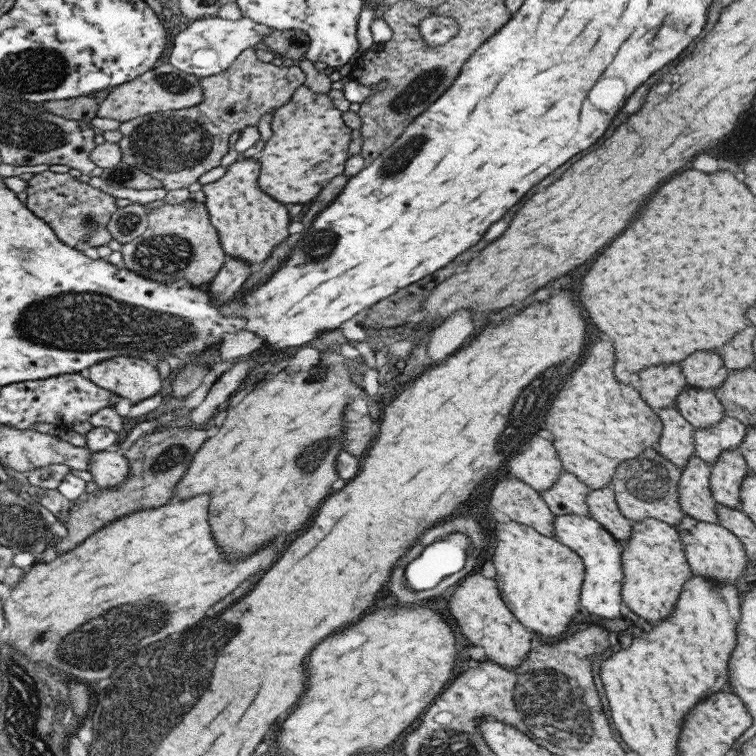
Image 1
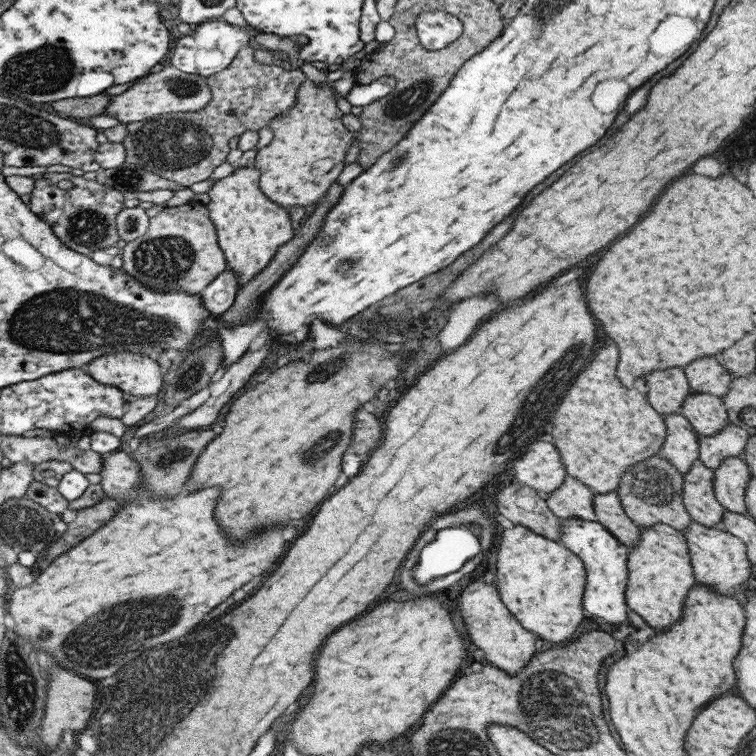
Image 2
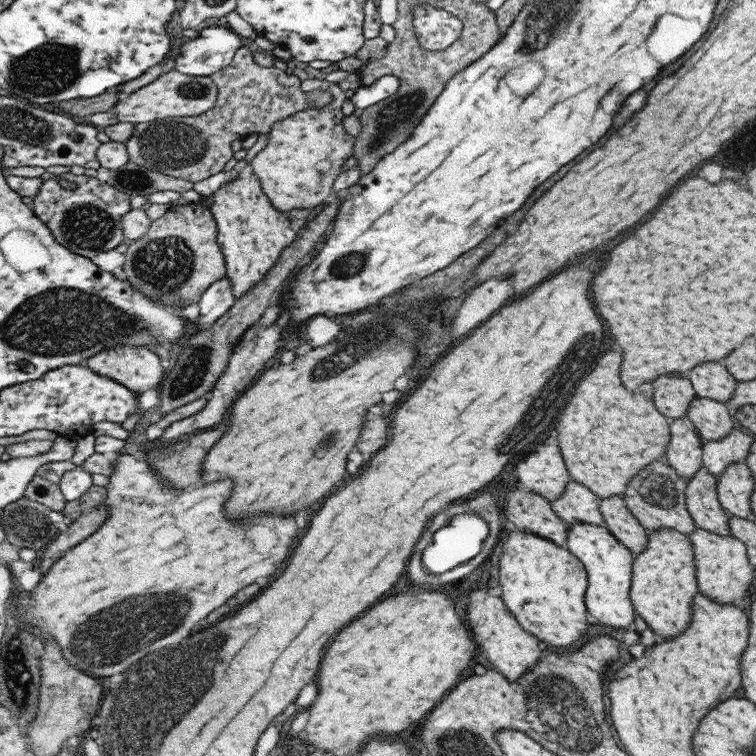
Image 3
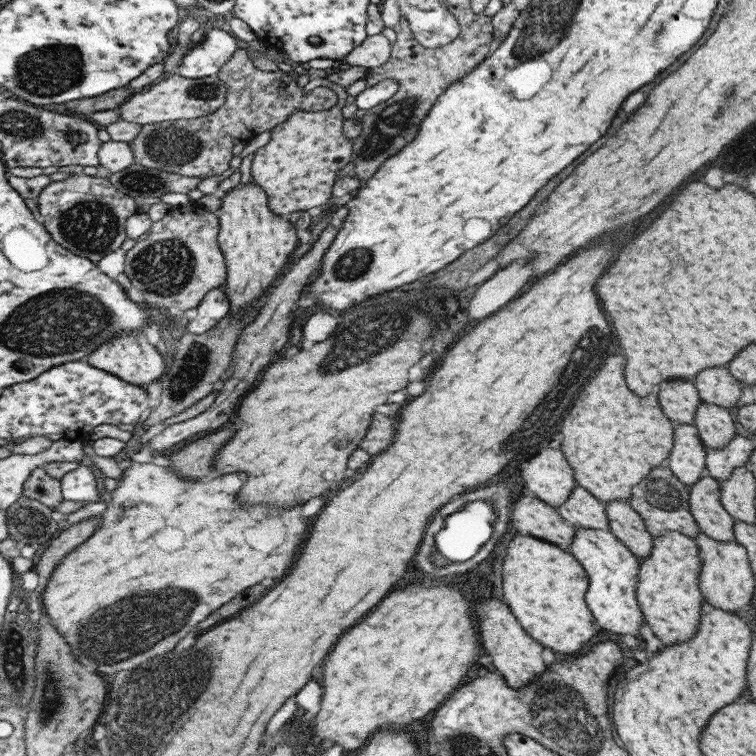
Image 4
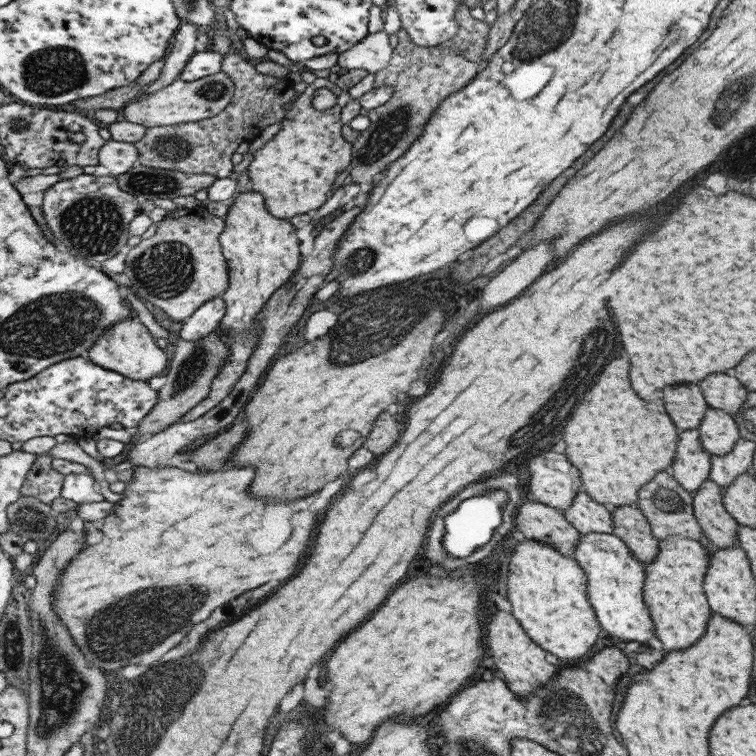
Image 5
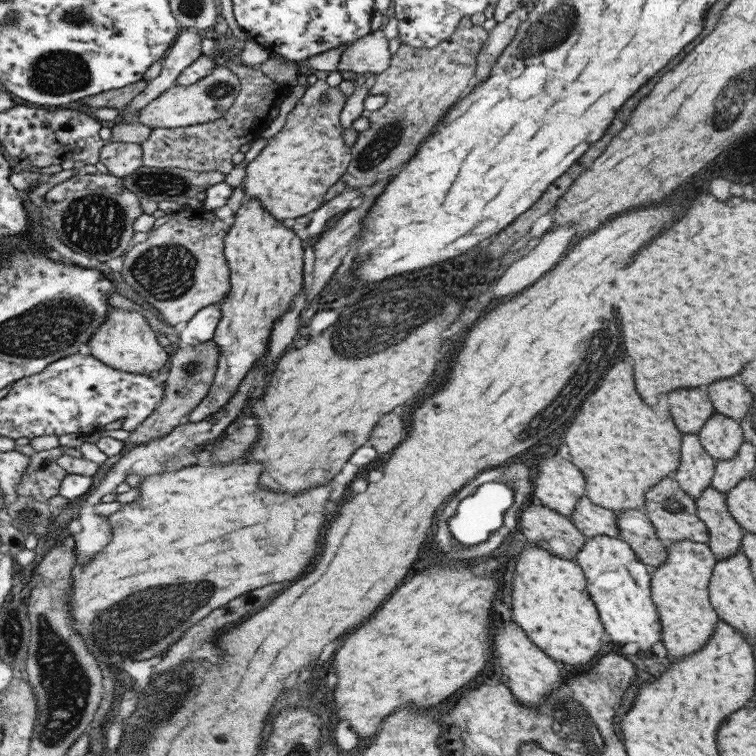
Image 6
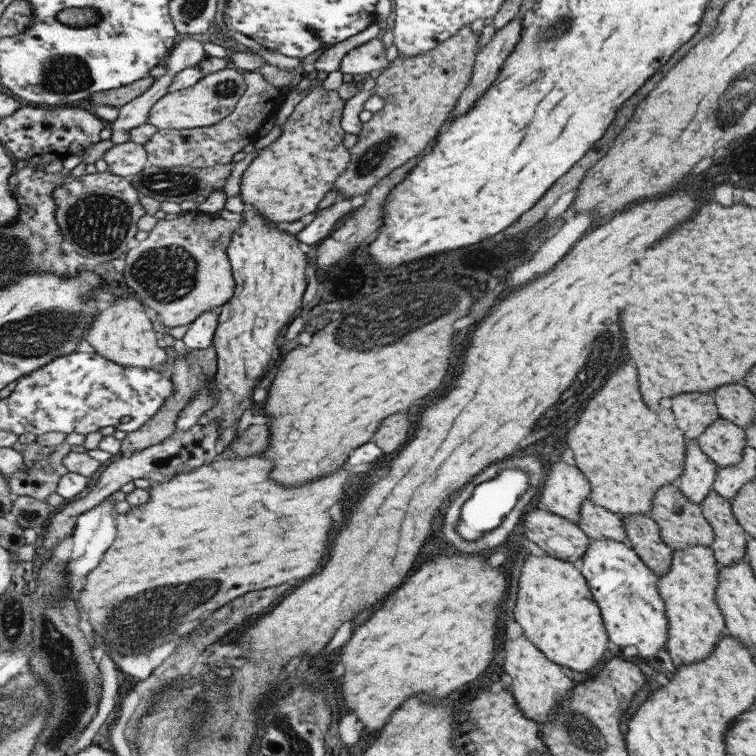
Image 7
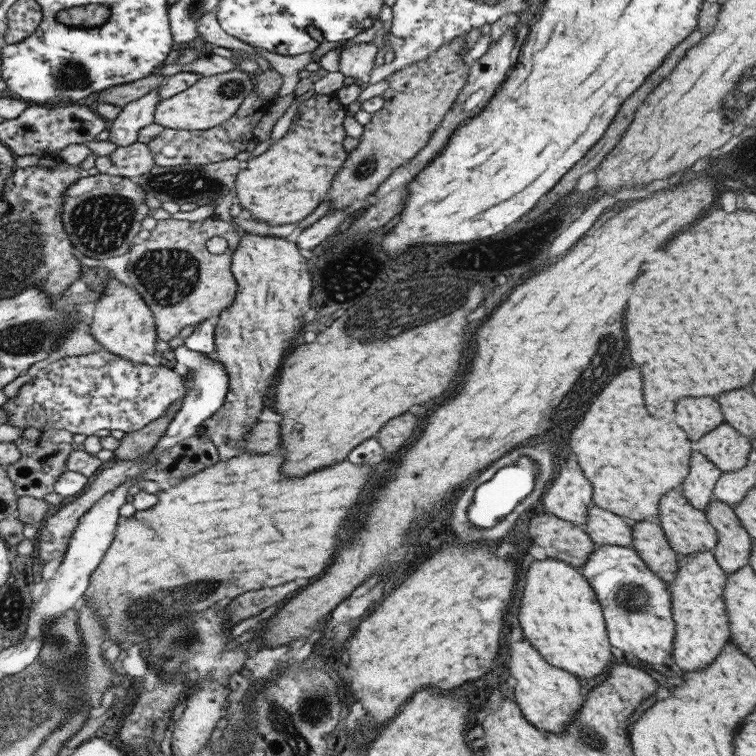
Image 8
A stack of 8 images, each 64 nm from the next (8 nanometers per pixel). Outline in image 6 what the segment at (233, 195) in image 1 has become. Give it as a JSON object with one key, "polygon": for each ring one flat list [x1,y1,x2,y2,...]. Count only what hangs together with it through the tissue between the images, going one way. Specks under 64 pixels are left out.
{"polygon":[[245,198,234,212,234,219,223,242,230,290,219,303,221,316,211,338,219,348,217,366,208,393,186,415,189,423,209,417,234,396,243,376,266,356,273,322,287,311,303,286,304,243,289,228,289,223,274,220,255,198]]}

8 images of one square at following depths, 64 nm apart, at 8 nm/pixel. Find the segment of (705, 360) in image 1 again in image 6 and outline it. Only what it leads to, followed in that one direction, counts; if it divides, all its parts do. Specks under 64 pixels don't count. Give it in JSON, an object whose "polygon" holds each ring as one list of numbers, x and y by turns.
{"polygon":[[719,380,711,386,707,386,709,400,713,402,715,412,731,418,739,423,751,411,751,402,754,394,747,392,743,384,737,384,735,380]]}

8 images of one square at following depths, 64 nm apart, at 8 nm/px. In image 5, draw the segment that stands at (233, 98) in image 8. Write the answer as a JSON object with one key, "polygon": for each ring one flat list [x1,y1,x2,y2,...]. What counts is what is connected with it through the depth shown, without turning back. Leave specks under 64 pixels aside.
{"polygon":[[221,70,193,82,183,82,181,78,175,78,171,84,167,84,165,88,153,94,138,95,123,106,122,114,125,121,143,125,146,128,181,124,181,122,197,122,197,120,205,120,219,114,231,100,233,90,235,90,233,79,229,79]]}

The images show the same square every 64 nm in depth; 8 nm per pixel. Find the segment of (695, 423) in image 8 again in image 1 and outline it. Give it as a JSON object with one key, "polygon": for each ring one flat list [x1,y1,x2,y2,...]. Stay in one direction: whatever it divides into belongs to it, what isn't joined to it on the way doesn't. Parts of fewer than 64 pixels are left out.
{"polygon":[[657,366,639,372,643,402,652,409,674,408,677,394,687,385,677,366]]}

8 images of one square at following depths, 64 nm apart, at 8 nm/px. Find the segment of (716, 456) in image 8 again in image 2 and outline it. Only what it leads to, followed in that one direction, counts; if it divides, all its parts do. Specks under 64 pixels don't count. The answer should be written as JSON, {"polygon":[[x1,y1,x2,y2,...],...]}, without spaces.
{"polygon":[[687,394,679,412,698,436,713,436,729,421,722,400,713,394]]}

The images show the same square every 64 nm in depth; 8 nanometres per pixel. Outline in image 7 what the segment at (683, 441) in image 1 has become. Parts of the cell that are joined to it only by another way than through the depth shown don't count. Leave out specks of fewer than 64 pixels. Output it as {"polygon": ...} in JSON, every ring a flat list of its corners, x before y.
{"polygon":[[695,439,686,440,682,474,676,479,678,489,693,504,701,504,710,494,718,466,699,450]]}

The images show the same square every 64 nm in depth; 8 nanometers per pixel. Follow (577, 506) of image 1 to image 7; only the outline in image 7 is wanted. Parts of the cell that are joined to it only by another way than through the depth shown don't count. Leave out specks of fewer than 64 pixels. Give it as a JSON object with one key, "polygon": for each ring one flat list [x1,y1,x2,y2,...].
{"polygon":[[583,500,576,525,592,540,617,540,627,543,621,517,606,508,594,506]]}

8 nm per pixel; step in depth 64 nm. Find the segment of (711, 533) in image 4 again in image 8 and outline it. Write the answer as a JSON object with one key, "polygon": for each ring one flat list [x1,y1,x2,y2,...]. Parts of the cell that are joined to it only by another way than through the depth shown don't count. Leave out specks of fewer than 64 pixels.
{"polygon":[[711,498,703,514,718,533,717,542,712,550,717,564,726,574,733,574,739,568,745,567,753,540,741,526,732,506]]}

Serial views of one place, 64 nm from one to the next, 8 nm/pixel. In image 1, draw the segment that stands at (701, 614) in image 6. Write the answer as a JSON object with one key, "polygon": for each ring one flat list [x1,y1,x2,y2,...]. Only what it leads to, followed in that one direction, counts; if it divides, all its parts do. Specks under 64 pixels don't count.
{"polygon":[[653,518,632,522,631,536,623,541,621,569,621,602,649,624,657,624,671,614,683,584,693,575,683,555,683,545,677,531]]}

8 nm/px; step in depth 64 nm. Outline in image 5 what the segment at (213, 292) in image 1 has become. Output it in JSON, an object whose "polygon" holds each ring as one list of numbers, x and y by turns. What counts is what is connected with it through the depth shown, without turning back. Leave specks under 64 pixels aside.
{"polygon":[[221,296,209,298,205,304,201,304,189,318,184,319,179,330,181,340,195,342,203,336,207,336,213,328,216,328,225,313,225,304]]}

